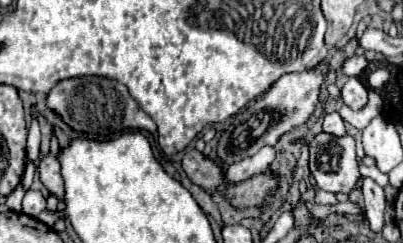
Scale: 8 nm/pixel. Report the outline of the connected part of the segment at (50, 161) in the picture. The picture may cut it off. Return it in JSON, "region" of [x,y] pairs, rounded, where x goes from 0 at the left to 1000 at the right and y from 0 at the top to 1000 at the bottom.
{"region":[[[127,568],[127,609],[117,626],[117,642],[102,650],[97,667],[97,716],[102,716],[102,749],[117,765],[117,782],[146,823],[141,856],[146,872],[161,864],[161,807],[156,807],[156,724],[151,724],[151,691],[146,691],[146,593],[141,568]]]}

